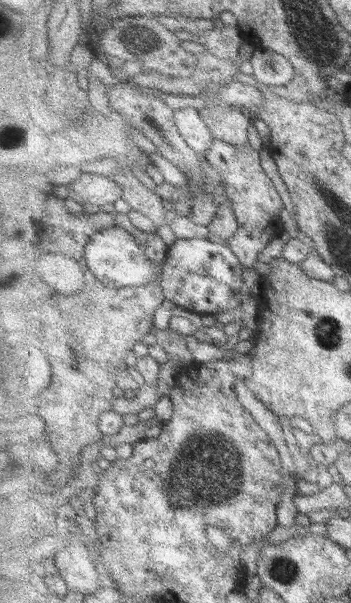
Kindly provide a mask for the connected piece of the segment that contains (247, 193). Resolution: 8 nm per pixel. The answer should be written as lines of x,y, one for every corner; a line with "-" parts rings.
214,138
213,147
204,156
222,175
225,182
224,190
228,198
233,200
233,207
238,217
239,229
228,240
228,245
239,257
243,266
251,267
258,260
260,252
268,246
268,242
282,230
281,212
284,210
282,198
270,176
264,172
260,164
262,162
260,154
250,145
234,146

